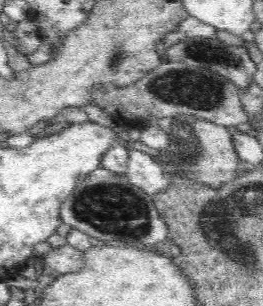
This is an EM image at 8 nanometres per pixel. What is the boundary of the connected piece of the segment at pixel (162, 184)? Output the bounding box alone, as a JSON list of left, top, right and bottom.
[128,150,170,195]

